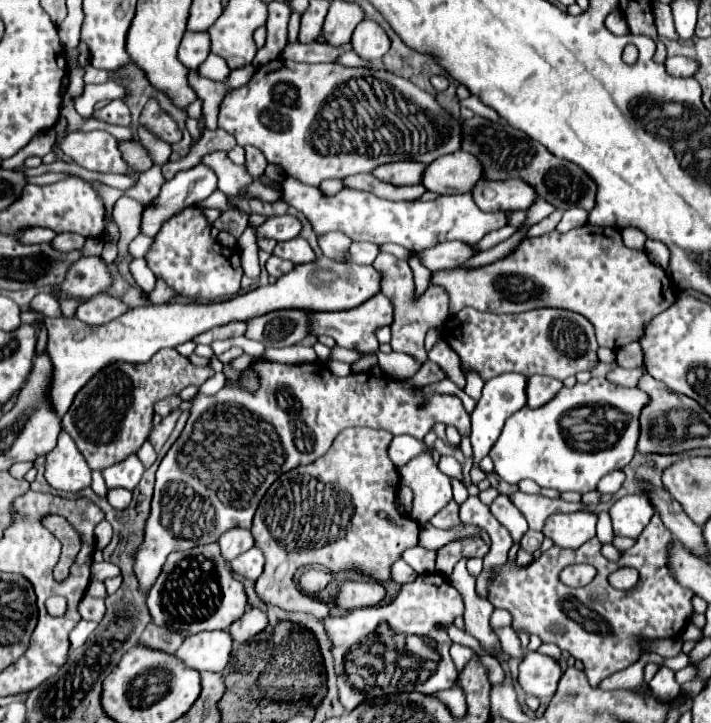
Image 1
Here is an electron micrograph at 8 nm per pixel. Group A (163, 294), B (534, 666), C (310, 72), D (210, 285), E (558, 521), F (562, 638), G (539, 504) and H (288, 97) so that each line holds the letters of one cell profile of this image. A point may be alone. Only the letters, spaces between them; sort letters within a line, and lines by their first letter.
A
B
C H
D
E
F
G

